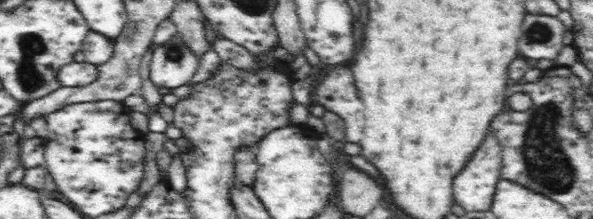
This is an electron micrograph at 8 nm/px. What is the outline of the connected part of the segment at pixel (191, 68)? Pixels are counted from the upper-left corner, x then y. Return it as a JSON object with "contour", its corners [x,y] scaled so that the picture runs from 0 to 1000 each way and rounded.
{"contour":[[[293,155],[278,210],[263,219],[251,301],[256,384],[273,402],[317,388],[334,315],[334,260],[317,228],[304,160]]]}

